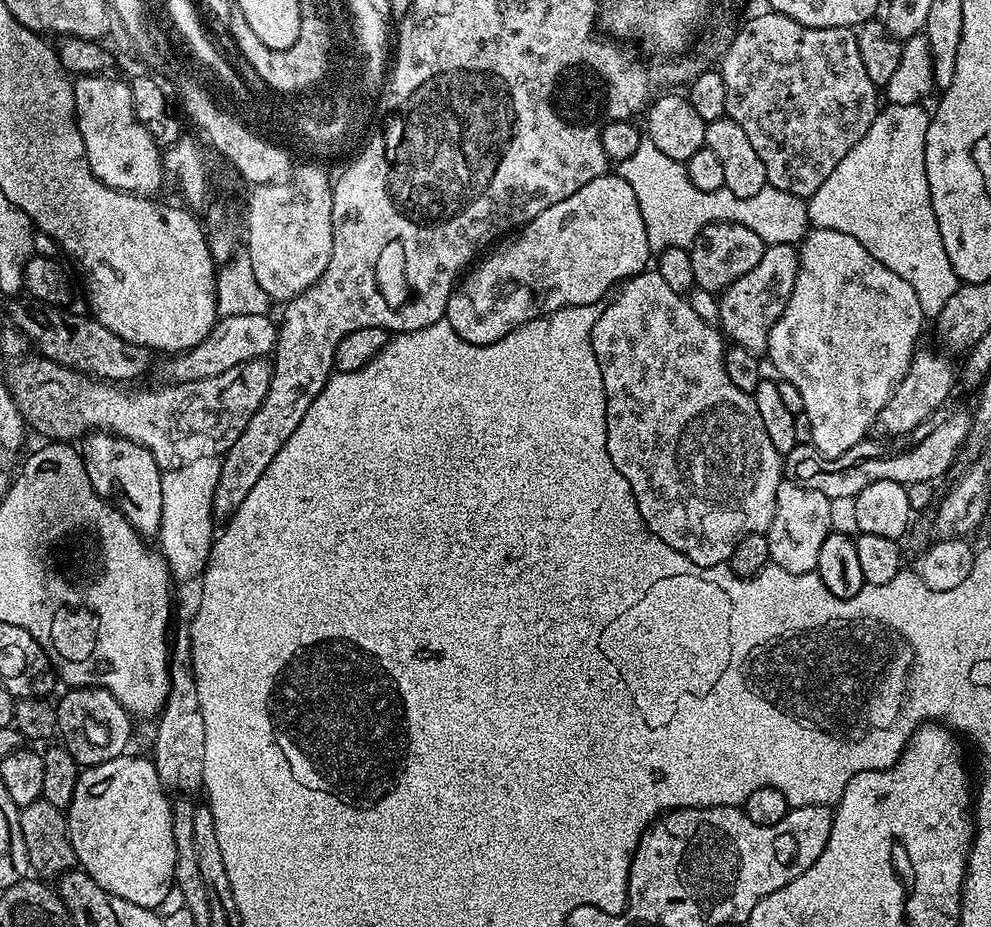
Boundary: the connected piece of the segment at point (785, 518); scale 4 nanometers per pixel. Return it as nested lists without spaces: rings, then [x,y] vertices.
[[[781,479],[776,495],[776,509],[772,525],[766,533],[770,546],[770,561],[782,570],[790,570],[790,574],[806,574],[815,572],[818,553],[822,550],[822,542],[826,542],[832,524],[833,501],[818,490],[806,490],[806,486],[798,486],[788,479]]]

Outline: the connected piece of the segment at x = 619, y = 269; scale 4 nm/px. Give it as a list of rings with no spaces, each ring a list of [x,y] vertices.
[[[605,174],[586,182],[582,190],[574,190],[570,198],[554,202],[554,206],[542,210],[538,218],[497,243],[453,288],[444,315],[448,325],[466,342],[493,344],[513,332],[519,324],[547,316],[549,312],[570,306],[600,304],[617,285],[649,267],[648,252],[646,222],[634,186],[619,174]]]

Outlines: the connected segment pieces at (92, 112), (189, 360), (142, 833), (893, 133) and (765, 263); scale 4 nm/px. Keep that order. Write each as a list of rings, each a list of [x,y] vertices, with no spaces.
[[[112,75],[81,76],[72,85],[76,125],[82,134],[88,165],[108,188],[133,192],[136,196],[155,197],[155,192],[166,181],[162,149],[134,114],[129,81]]]
[[[262,314],[220,316],[210,334],[198,346],[165,359],[168,360],[164,364],[164,376],[168,379],[165,381],[169,385],[198,382],[202,378],[214,378],[218,374],[226,374],[230,366],[267,357],[275,349],[278,331],[277,321],[272,319],[271,315]]]
[[[125,754],[115,756],[110,762],[102,762],[85,767],[81,771],[78,778],[78,786],[74,786],[74,796],[70,802],[70,806],[66,810],[68,817],[68,833],[70,834],[70,842],[74,846],[74,854],[76,855],[76,864],[86,873],[91,880],[98,882],[98,886],[102,890],[106,890],[110,894],[118,894],[118,898],[126,898],[126,902],[134,902],[134,906],[142,906],[153,910],[159,909],[159,904],[167,898],[168,895],[173,895],[175,862],[175,844],[174,830],[172,829],[172,811],[173,805],[168,805],[169,793],[166,791],[164,784],[158,778],[158,771],[155,769],[153,761],[147,755],[131,756]]]
[[[885,103],[877,111],[870,130],[866,130],[864,137],[851,148],[846,154],[846,158],[842,158],[842,162],[838,162],[838,166],[834,166],[834,174],[830,174],[830,178],[826,178],[826,182],[822,182],[822,186],[818,186],[818,190],[812,196],[807,197],[806,203],[812,228],[838,230],[842,234],[850,234],[850,238],[858,238],[858,242],[862,242],[862,246],[866,246],[866,250],[870,250],[870,254],[874,254],[874,258],[878,258],[878,262],[882,262],[882,266],[894,270],[894,274],[898,274],[898,278],[903,278],[910,285],[914,290],[914,295],[918,297],[918,306],[922,306],[924,317],[935,318],[942,310],[942,306],[946,306],[946,302],[950,302],[954,290],[960,288],[962,281],[950,266],[950,258],[946,258],[946,246],[942,246],[942,234],[938,234],[938,222],[934,218],[934,206],[932,205],[930,186],[926,178],[926,130],[928,129],[930,112],[929,109],[926,110],[924,107],[923,103],[911,104],[910,106]]]
[[[770,244],[764,249],[762,262],[750,270],[750,274],[742,274],[738,282],[734,282],[719,293],[720,304],[719,327],[723,335],[731,343],[742,346],[757,354],[768,351],[768,339],[774,322],[786,310],[786,302],[790,302],[790,294],[794,290],[794,282],[800,269],[800,254],[790,244]]]

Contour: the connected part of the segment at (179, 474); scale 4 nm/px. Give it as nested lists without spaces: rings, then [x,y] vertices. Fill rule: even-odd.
[[[217,456],[198,458],[197,462],[167,469],[162,476],[162,522],[158,533],[160,552],[175,581],[197,581],[204,573],[215,539],[213,514],[215,487],[221,473]]]

